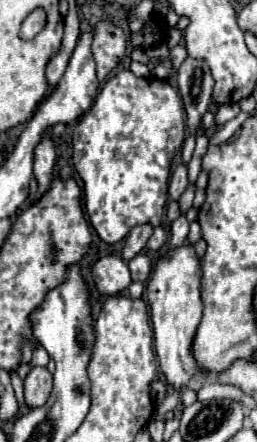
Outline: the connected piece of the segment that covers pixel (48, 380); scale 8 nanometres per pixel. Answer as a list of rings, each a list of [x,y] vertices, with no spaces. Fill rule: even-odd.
[[[32,368],[24,380],[24,396],[28,408],[40,408],[48,402],[52,392],[52,374],[46,368]]]

